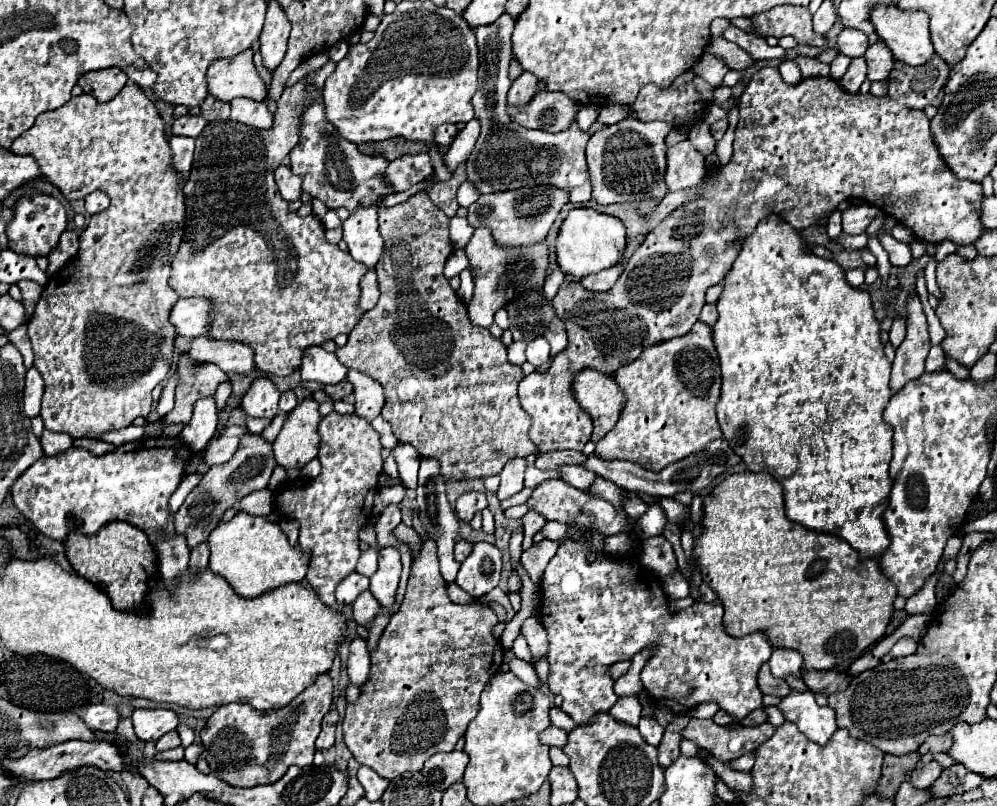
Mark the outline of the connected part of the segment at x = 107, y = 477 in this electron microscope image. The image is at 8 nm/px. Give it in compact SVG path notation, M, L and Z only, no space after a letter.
M162 436L122 444L104 456L92 456L82 448L70 448L34 462L12 486L14 504L38 532L60 542L64 542L72 528L68 514L82 518L82 534L96 534L112 520L124 520L142 530L164 530L170 514L168 498L184 478L188 454L190 450L180 438Z

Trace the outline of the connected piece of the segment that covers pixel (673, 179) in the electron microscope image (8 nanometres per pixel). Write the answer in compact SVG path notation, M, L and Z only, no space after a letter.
M682 140L668 148L666 184L670 192L694 188L704 180L706 174L706 160L690 140Z

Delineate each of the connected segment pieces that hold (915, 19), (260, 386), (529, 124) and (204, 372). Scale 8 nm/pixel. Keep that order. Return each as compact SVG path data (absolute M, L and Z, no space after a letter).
M876 4L870 12L870 22L876 30L876 34L880 36L880 40L892 50L894 58L904 62L904 64L922 64L926 60L930 60L934 56L934 48L932 48L932 40L930 40L930 18L926 16L926 12L922 10L900 10L894 4Z
M258 378L242 398L240 408L252 418L274 418L278 414L280 392L268 378Z
M540 92L524 108L508 106L508 114L524 128L542 128L546 132L562 132L574 120L582 106L564 92Z
M188 354L180 356L178 372L180 382L176 390L176 406L164 416L164 424L186 424L192 418L192 408L196 400L214 396L216 388L222 382L230 380L228 374L224 374L214 364L192 364L188 360Z

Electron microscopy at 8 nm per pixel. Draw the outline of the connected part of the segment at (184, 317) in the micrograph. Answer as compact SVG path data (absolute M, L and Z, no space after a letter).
M180 298L170 310L170 324L178 336L206 336L210 328L212 302L202 298Z

